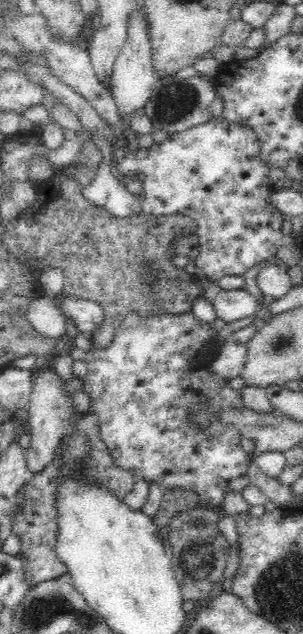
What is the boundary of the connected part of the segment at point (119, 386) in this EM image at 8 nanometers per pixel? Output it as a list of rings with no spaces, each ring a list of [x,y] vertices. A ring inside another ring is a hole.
[[[191,313],[157,316],[133,314],[121,322],[119,330],[107,347],[93,346],[87,352],[84,361],[87,363],[88,372],[82,380],[82,389],[91,399],[90,410],[100,420],[101,439],[117,466],[131,469],[137,479],[143,478],[147,482],[156,480],[162,490],[195,490],[200,500],[211,507],[217,507],[223,502],[225,492],[241,492],[250,484],[247,476],[248,453],[240,446],[241,434],[235,428],[213,419],[211,415],[223,408],[244,407],[239,399],[239,391],[221,385],[224,379],[210,374],[213,360],[218,356],[218,331],[210,324],[194,318]],[[205,398],[211,398],[208,409],[211,424],[205,428],[205,432],[199,432],[196,425],[189,425],[187,410],[196,413]]]

